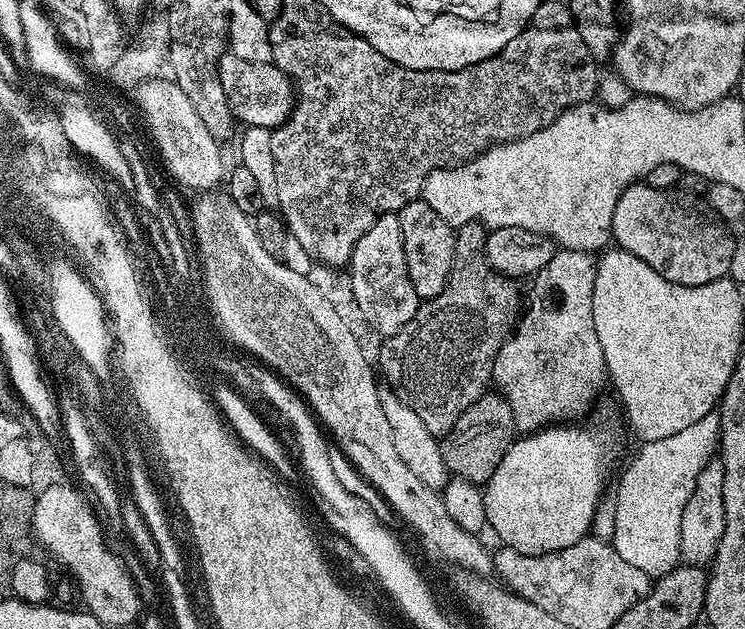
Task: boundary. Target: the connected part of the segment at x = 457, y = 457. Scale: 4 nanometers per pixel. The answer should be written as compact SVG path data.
M489 390L478 398L478 402L465 410L462 418L458 418L458 422L454 422L454 426L444 433L440 440L442 462L446 462L453 477L483 486L488 483L494 470L498 470L498 462L502 462L506 450L517 436L510 406L499 391Z

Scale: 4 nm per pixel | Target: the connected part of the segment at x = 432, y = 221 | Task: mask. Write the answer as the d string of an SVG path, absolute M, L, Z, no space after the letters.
M422 198L411 200L398 213L402 226L402 246L406 250L406 270L420 301L432 300L448 285L450 266L454 258L457 229L446 222Z

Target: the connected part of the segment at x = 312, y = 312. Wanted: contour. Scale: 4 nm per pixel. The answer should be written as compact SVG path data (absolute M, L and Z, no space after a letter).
M204 194L200 201L192 208L192 232L196 235L196 248L200 251L200 268L199 271L208 277L209 291L212 293L213 304L216 305L216 311L220 313L220 318L224 325L227 325L228 332L235 337L233 345L244 347L246 351L253 352L257 356L257 361L263 362L269 369L275 370L293 389L300 394L301 397L310 405L311 411L318 417L319 423L325 429L332 431L332 436L338 447L345 453L349 460L352 461L353 467L383 496L386 503L393 509L397 517L401 521L408 523L426 543L432 548L437 548L442 555L448 560L453 560L457 565L457 569L465 572L474 572L478 576L488 576L493 571L492 567L492 552L489 549L484 549L484 544L480 541L481 537L474 532L462 530L462 526L458 526L458 522L454 522L454 518L450 518L450 513L446 511L441 493L435 488L425 486L420 479L410 471L406 466L406 462L402 462L402 458L398 458L398 450L394 446L394 438L390 434L390 422L386 422L386 414L382 410L382 402L380 401L381 385L378 383L377 373L368 365L368 356L364 353L362 345L356 341L356 336L352 333L352 328L346 321L340 317L340 312L324 297L324 292L316 284L311 284L313 281L309 277L302 274L294 274L294 270L290 270L290 266L286 266L279 259L266 254L265 247L258 240L258 234L255 233L253 221L246 214L242 214L242 210L238 210L238 206L234 206L234 202L226 194Z

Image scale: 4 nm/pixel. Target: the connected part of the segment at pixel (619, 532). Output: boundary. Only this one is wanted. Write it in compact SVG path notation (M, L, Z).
M720 413L705 414L699 422L693 422L670 438L658 438L658 442L641 443L636 457L628 464L628 469L620 476L614 499L614 538L610 542L614 550L630 566L638 566L650 578L659 578L672 571L681 563L680 535L682 534L682 510L686 510L686 498L694 490L694 482L706 462L713 457L720 443Z

